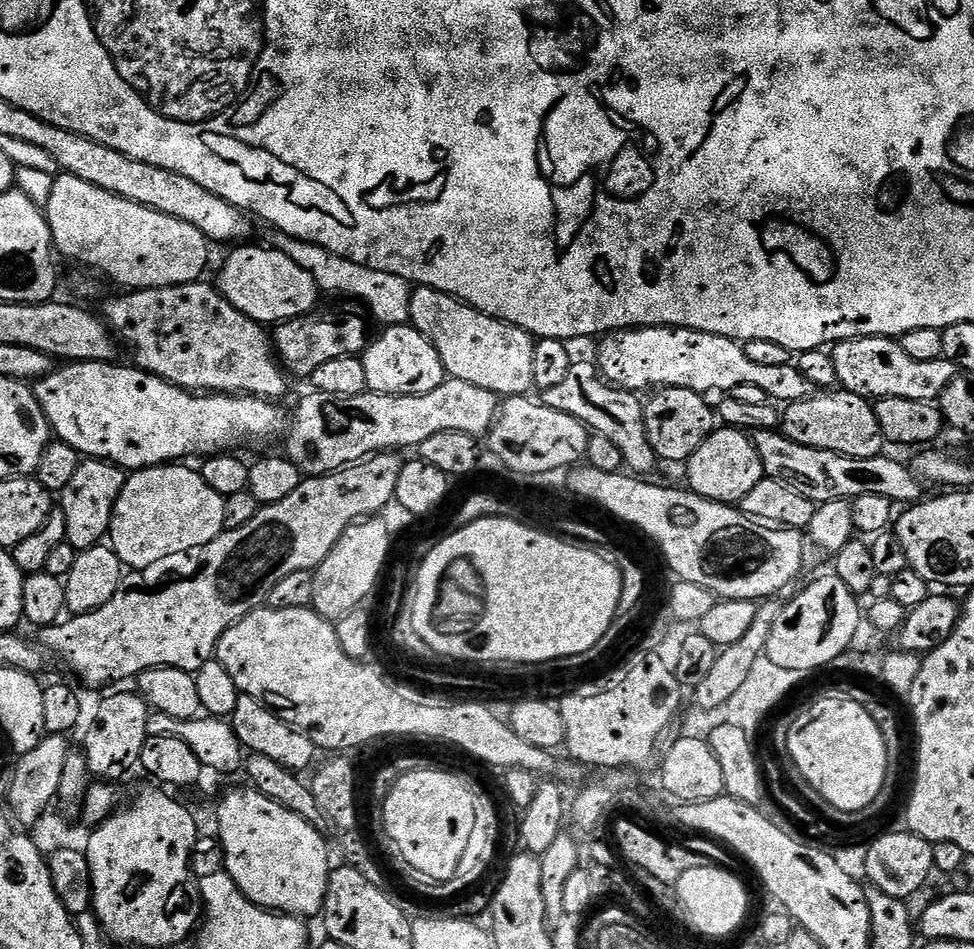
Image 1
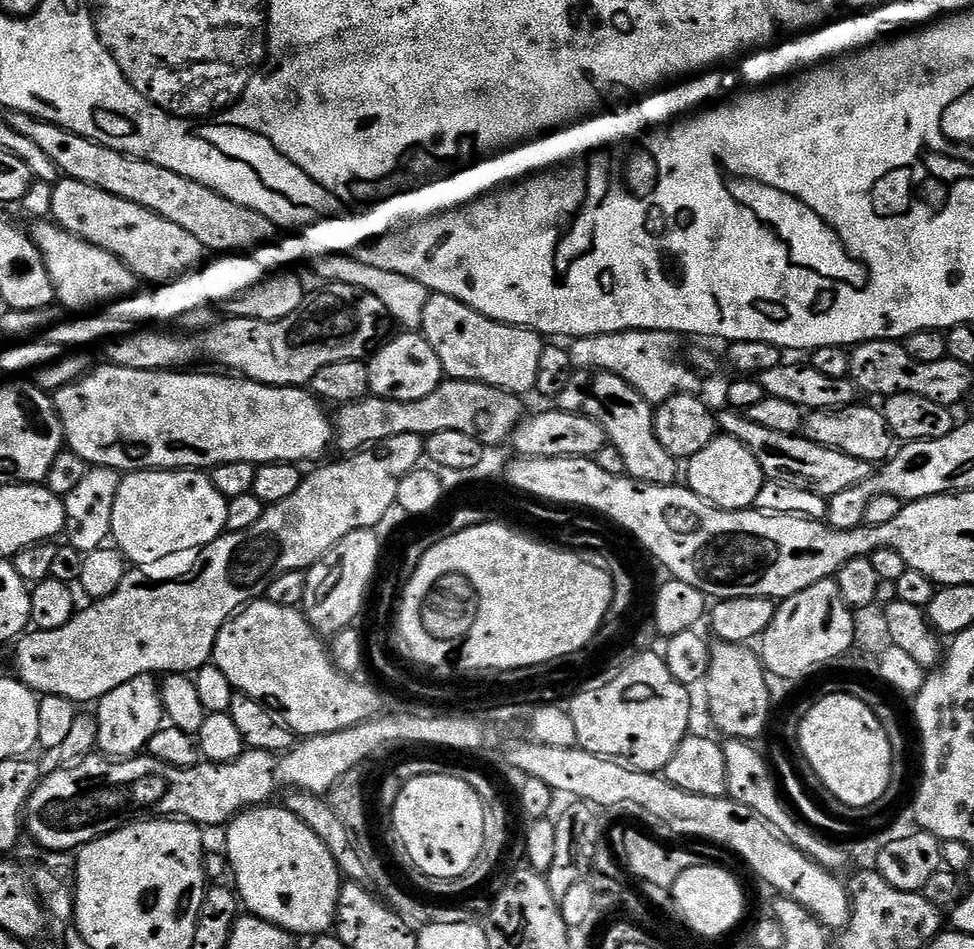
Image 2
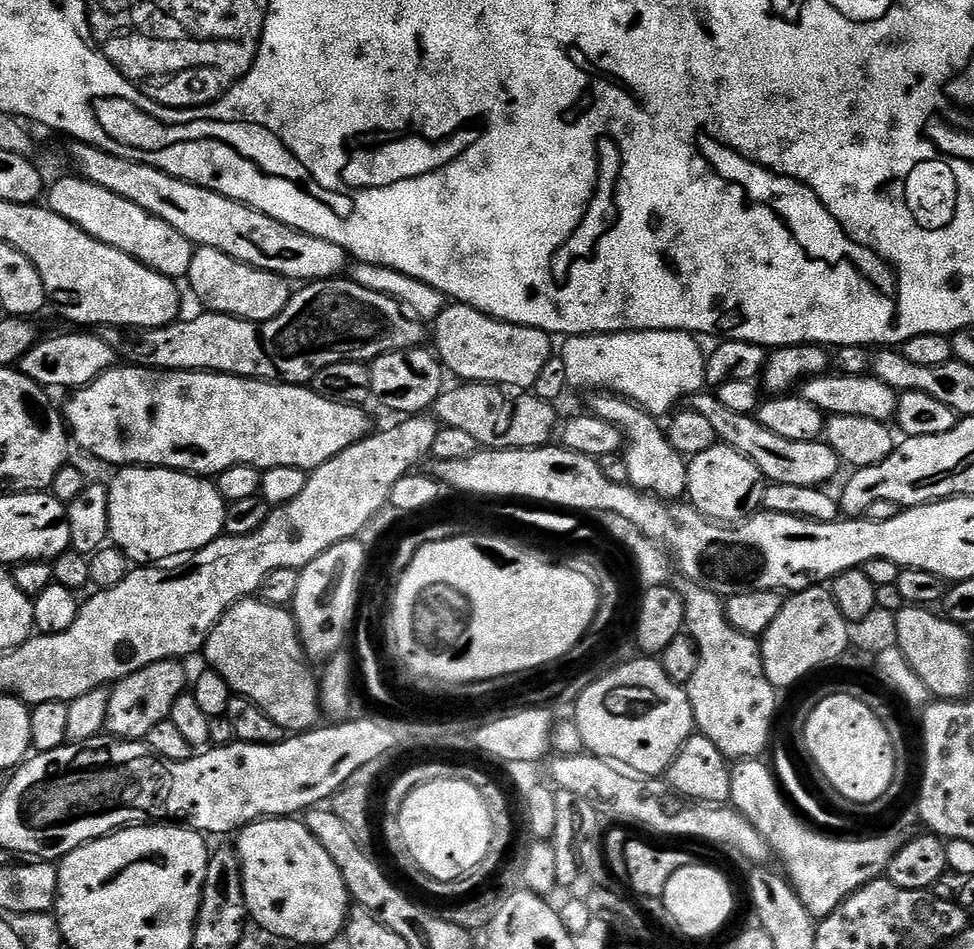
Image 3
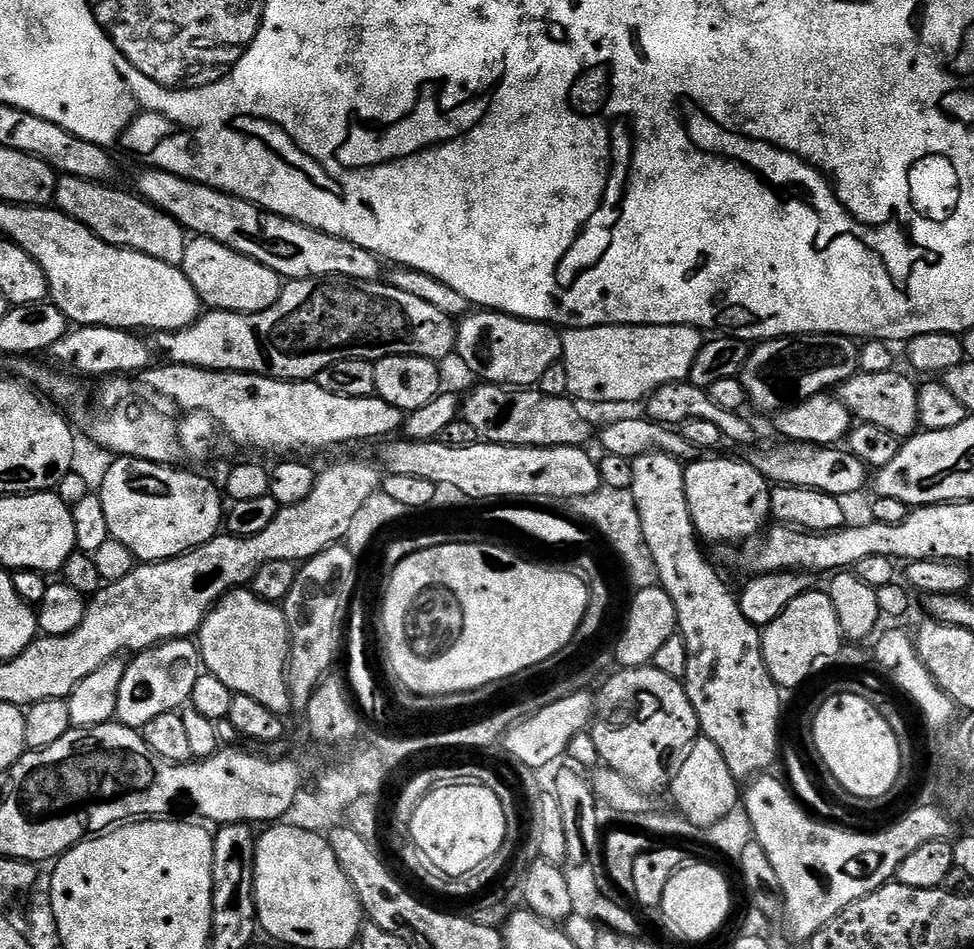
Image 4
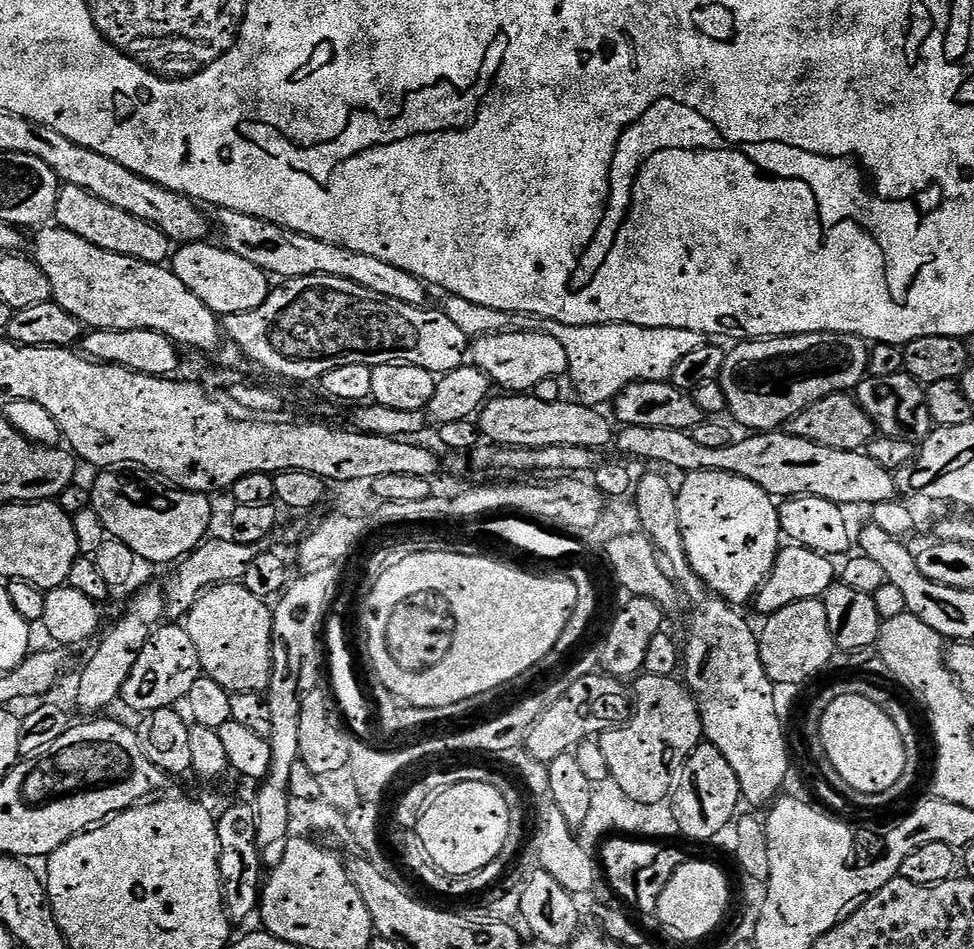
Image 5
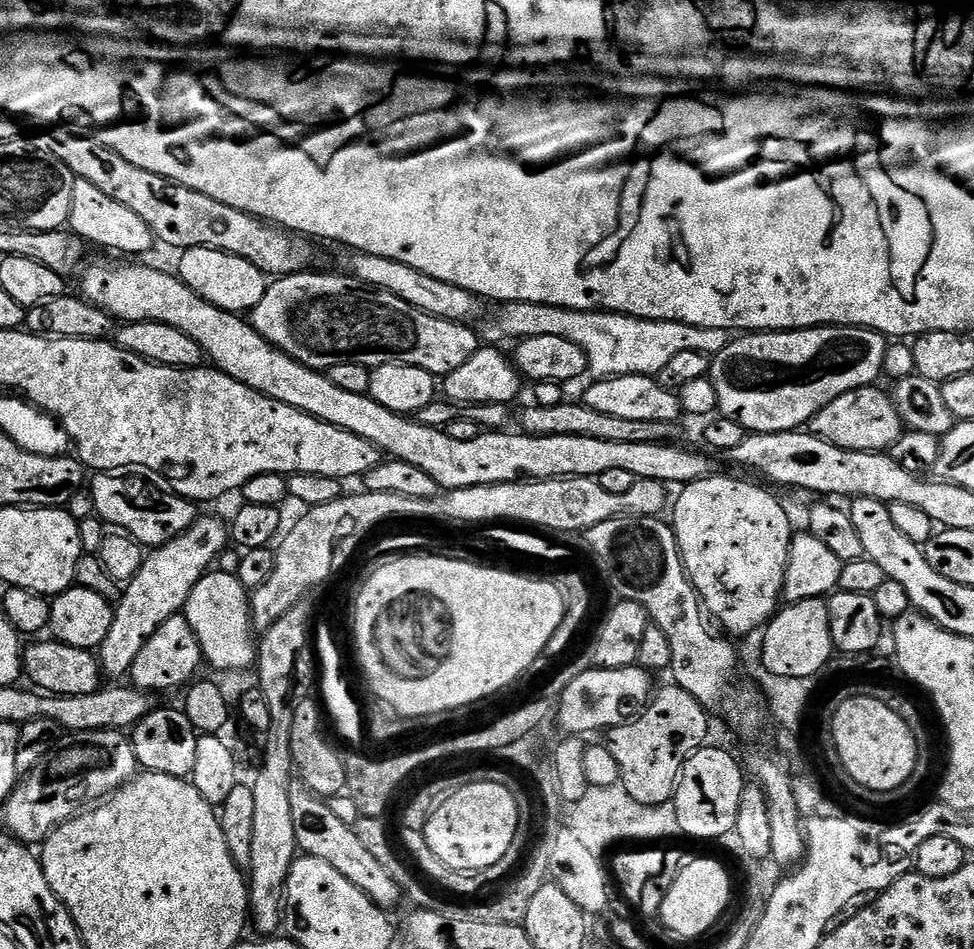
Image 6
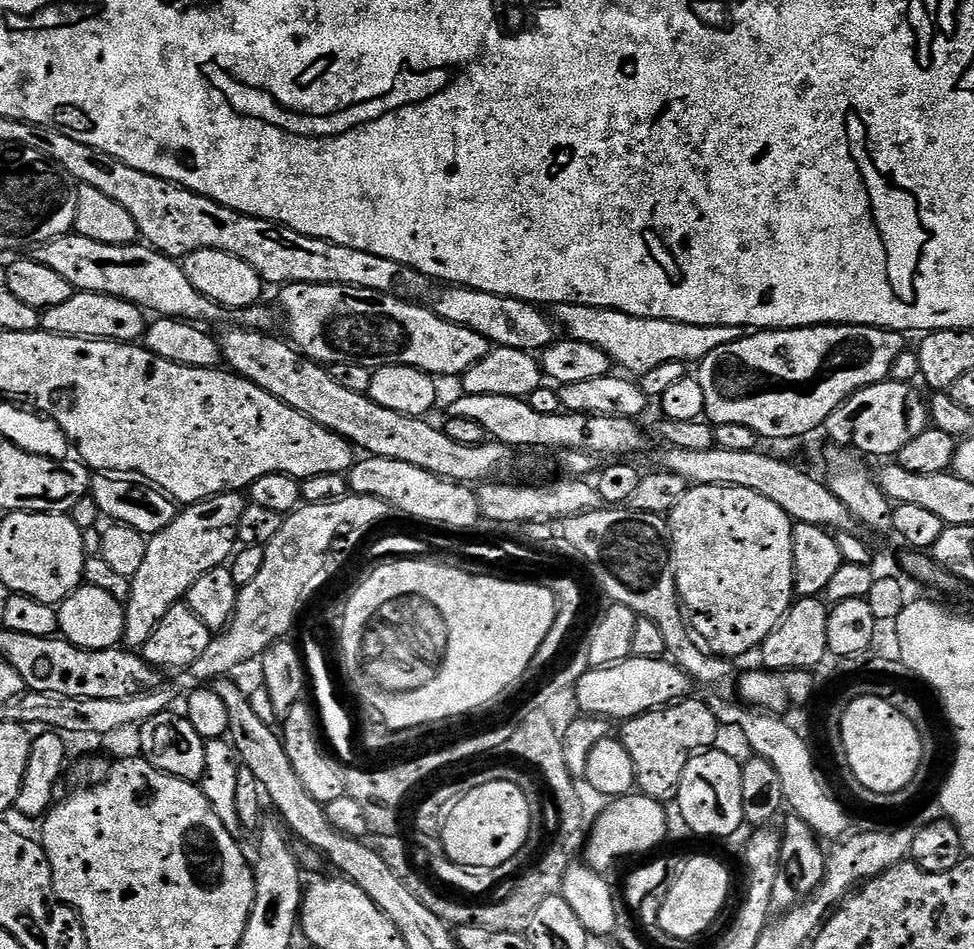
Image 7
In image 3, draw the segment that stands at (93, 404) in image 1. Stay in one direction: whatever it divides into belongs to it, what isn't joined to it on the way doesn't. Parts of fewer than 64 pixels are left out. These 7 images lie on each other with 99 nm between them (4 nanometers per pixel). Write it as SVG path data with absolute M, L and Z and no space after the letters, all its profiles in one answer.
M113 366L107 372L102 373L96 380L92 380L85 388L75 389L68 400L68 405L63 405L62 412L66 417L67 427L70 429L71 439L84 452L89 452L96 460L104 464L116 464L115 466L147 466L150 468L174 468L177 472L190 472L197 476L212 478L222 470L226 470L235 464L249 464L261 470L277 468L278 466L294 466L311 470L330 462L342 450L354 446L359 440L364 439L373 431L374 425L370 417L364 413L365 409L359 404L343 404L342 402L330 402L322 398L311 387L299 384L267 384L264 378L249 378L246 376L226 376L215 372L202 372L199 370L181 370L169 372L167 370L145 370L140 366L127 366L120 368Z

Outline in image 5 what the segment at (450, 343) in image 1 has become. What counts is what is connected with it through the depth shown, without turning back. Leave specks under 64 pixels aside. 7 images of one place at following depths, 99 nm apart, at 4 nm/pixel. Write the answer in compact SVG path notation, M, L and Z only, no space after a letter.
M509 330L495 336L477 336L470 348L470 360L487 374L493 385L512 394L528 394L546 378L565 375L570 368L570 357L554 338L545 332Z

